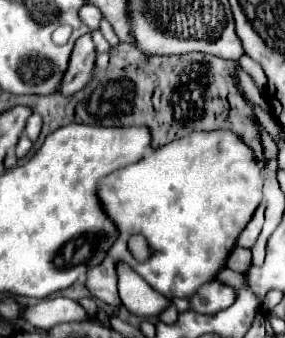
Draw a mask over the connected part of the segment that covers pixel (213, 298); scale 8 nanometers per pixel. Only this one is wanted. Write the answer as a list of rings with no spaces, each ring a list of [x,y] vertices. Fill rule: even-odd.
[[[213,280],[211,284],[205,284],[191,300],[191,308],[199,314],[217,314],[219,310],[225,310],[229,308],[237,298],[237,292],[235,288],[219,282],[219,280]]]

